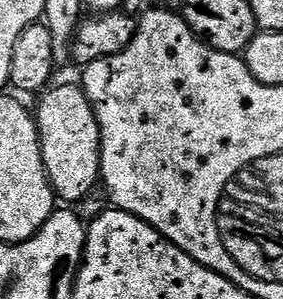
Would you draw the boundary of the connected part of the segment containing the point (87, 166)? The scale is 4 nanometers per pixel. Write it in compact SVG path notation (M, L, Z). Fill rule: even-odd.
M55 84L41 94L36 120L38 137L42 140L42 158L55 198L75 203L92 192L100 181L102 140L96 115L86 93L77 84ZM54 89L54 90L53 90ZM51 92L51 93L50 93Z

